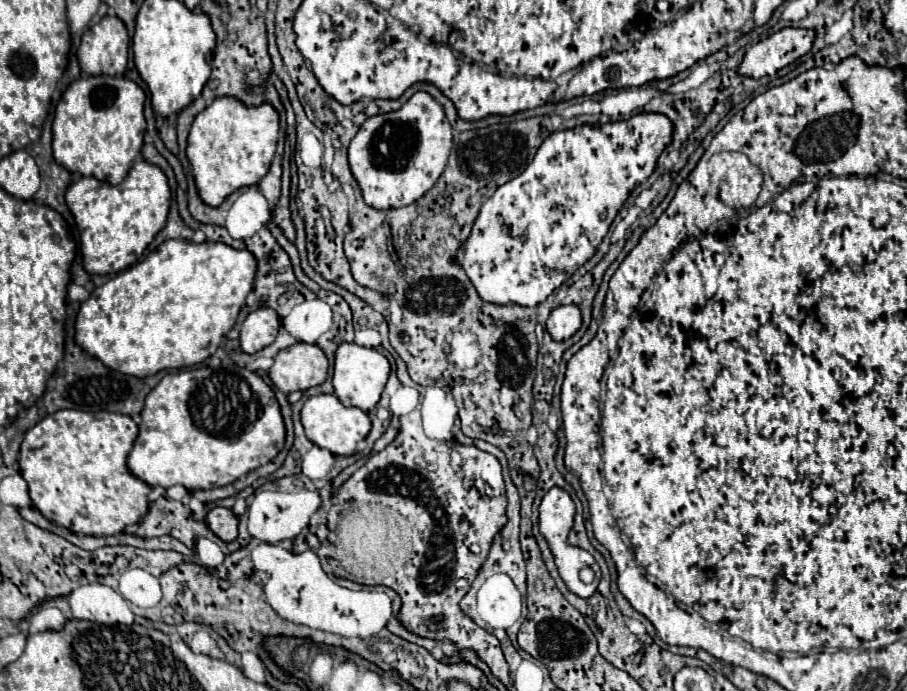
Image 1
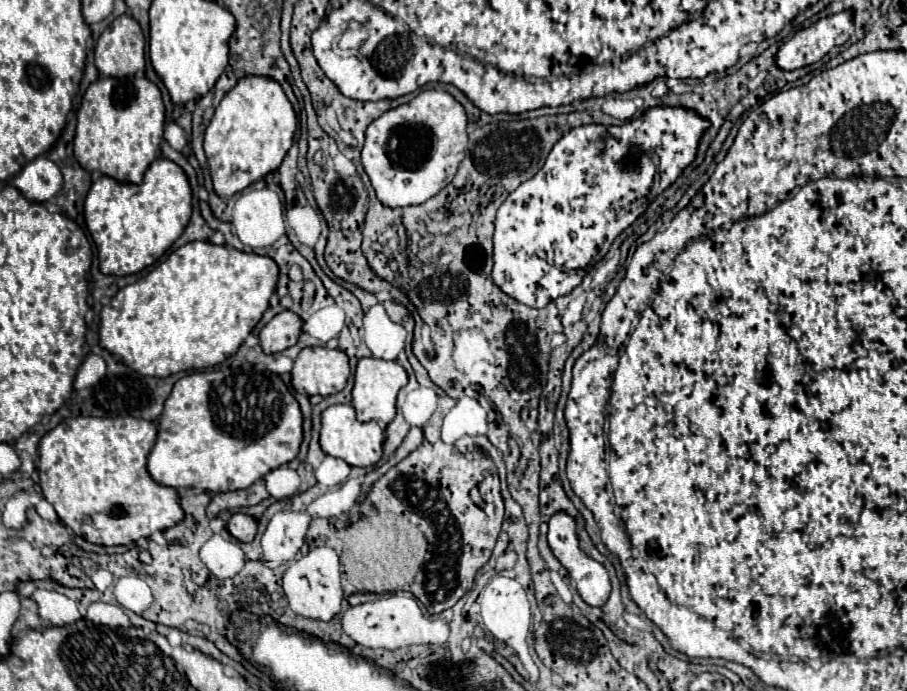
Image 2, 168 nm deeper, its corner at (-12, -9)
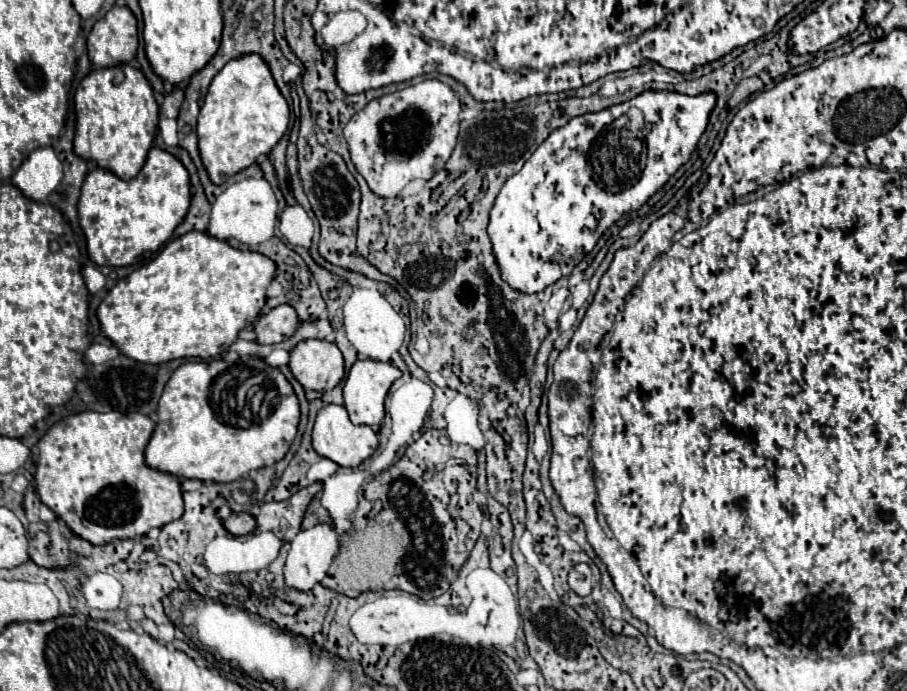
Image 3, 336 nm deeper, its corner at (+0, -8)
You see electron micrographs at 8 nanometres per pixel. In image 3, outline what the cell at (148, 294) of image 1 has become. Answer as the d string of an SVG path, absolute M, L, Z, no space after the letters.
M188 232L168 242L150 264L122 278L106 294L96 312L100 334L112 340L124 356L144 364L164 364L176 358L216 358L238 338L240 330L258 318L274 272L274 262L258 252L242 252L204 232Z

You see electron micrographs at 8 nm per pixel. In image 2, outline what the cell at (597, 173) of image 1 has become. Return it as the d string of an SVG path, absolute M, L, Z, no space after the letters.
M652 107L624 125L606 127L592 123L572 129L554 145L544 167L512 191L498 209L492 269L494 283L506 295L528 307L546 307L552 299L570 293L580 285L582 277L592 269L598 257L602 259L608 253L618 233L632 225L694 161L700 137L708 127L710 121L698 117L692 109Z

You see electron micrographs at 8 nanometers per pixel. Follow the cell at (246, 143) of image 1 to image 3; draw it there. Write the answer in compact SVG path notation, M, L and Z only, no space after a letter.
M260 56L230 60L212 80L198 116L198 148L208 178L224 184L230 176L252 166L260 154L270 154L288 128L290 110L266 62Z

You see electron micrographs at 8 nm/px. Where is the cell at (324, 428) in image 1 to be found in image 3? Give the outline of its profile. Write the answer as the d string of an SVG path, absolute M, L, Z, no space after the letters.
M328 404L324 406L314 422L314 430L312 430L312 446L314 450L336 462L338 466L348 466L348 468L356 468L360 466L366 458L370 458L378 446L378 436L370 426L354 426L346 414L344 406L336 406L336 404Z

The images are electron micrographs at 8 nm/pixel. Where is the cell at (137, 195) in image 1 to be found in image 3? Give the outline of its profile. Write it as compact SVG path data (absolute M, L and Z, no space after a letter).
M152 148L142 170L132 180L120 180L104 168L92 170L82 184L78 200L78 222L86 236L90 260L98 266L130 266L154 256L184 220L188 208L188 172L166 150Z

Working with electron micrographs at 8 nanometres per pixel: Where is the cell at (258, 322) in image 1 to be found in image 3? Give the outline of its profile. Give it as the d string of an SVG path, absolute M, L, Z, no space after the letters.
M288 304L276 306L254 322L256 342L258 344L278 344L296 332L298 322L300 320L292 306Z

